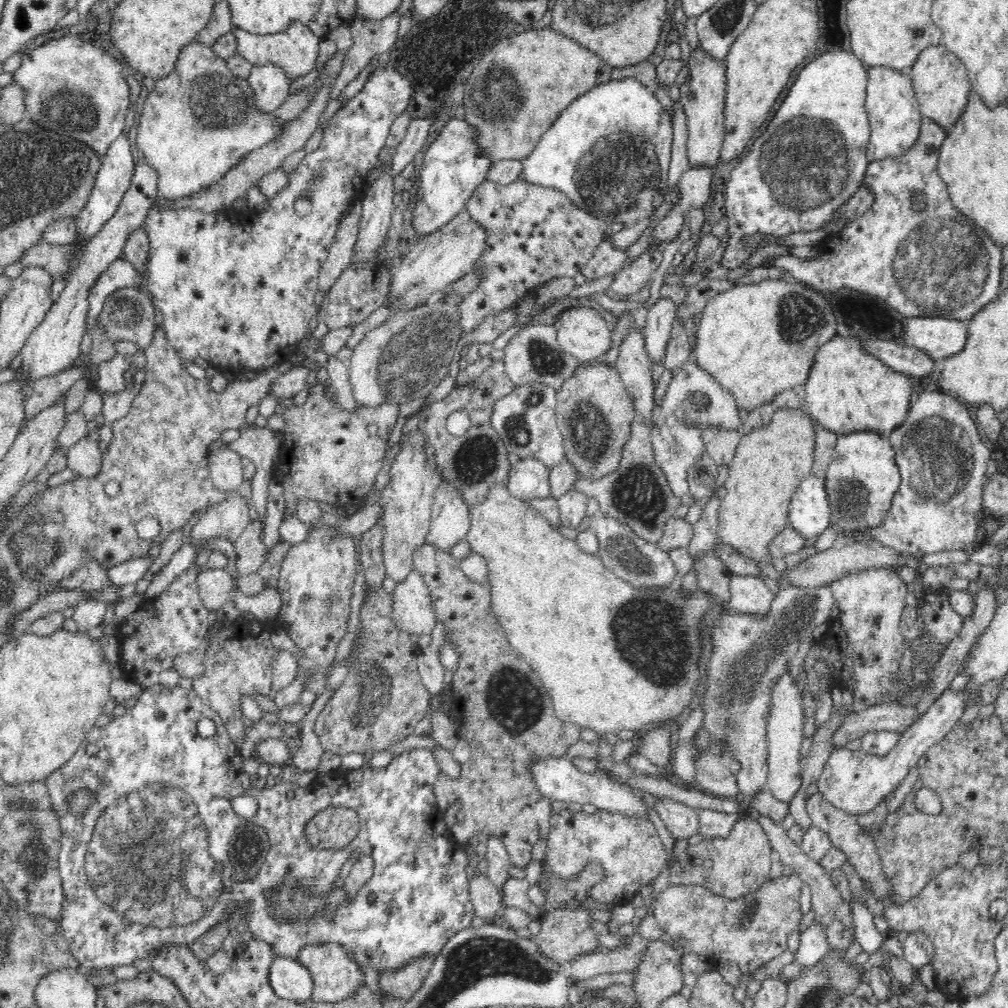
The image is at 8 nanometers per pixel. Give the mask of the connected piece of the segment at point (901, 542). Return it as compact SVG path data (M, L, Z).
M932 388L932 392L913 394L911 408L904 422L887 437L899 466L900 486L892 497L883 521L865 531L854 531L846 541L857 543L878 541L884 546L892 547L899 554L919 558L925 554L942 551L960 550L970 553L978 547L983 540L980 538L976 513L983 507L982 486L991 451L982 442L978 426L968 414L965 405L935 388Z

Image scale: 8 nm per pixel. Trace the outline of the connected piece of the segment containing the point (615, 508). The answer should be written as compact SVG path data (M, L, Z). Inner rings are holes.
M639 419L630 424L626 444L622 448L622 460L616 473L610 472L594 480L577 479L573 488L596 498L600 506L599 513L619 520L631 528L635 537L656 545L659 545L664 534L666 522L674 516L674 512L681 505L680 497L672 492L666 476L656 464L650 427Z

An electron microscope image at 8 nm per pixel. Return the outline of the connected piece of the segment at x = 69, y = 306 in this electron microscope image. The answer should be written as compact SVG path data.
M140 158L140 161L134 166L130 186L124 193L116 212L110 220L102 224L100 232L96 232L80 248L82 255L79 259L79 266L70 271L69 280L62 294L46 312L44 321L35 329L35 332L32 332L27 344L22 347L20 351L20 356L22 356L21 370L29 374L29 380L35 381L38 378L54 376L54 374L77 364L83 357L80 344L83 336L87 333L87 312L90 310L88 294L90 294L92 286L96 284L96 280L123 253L128 236L134 230L139 229L146 220L150 208L159 197L157 182L157 172Z

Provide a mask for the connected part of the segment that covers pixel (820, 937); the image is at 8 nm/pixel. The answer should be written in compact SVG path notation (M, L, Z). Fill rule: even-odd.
M817 922L812 923L799 936L799 947L795 951L795 961L801 968L810 968L822 956L826 956L829 950L829 942L823 928Z

